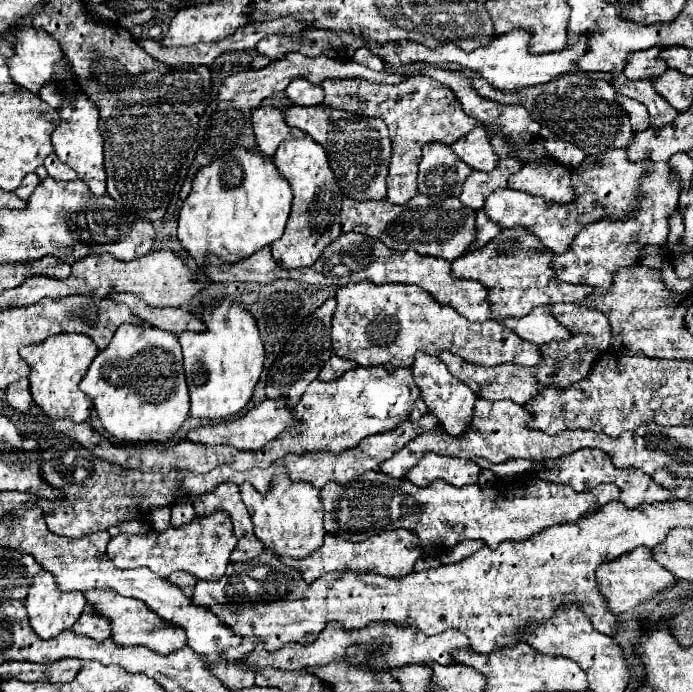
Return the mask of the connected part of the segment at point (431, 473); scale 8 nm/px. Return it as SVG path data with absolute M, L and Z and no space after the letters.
M426 453L422 461L408 471L408 479L416 487L424 487L434 483L436 479L444 479L450 485L462 487L470 483L478 483L480 467L470 461L470 459L460 459L460 457L444 457L436 453Z

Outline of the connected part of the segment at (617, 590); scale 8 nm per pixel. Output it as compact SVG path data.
M638 547L632 553L624 553L618 559L600 565L596 571L596 579L598 579L598 589L608 599L608 607L614 615L620 615L624 611L638 607L640 603L650 601L652 597L656 597L658 593L664 593L666 589L670 589L676 583L676 577L670 571L666 571L664 567L660 567L654 561L652 551L644 549L644 547Z

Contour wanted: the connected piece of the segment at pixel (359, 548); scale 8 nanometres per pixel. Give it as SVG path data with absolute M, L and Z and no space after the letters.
M394 529L394 531L384 531L378 535L372 535L368 541L360 541L360 543L352 543L352 541L344 541L342 537L332 537L332 533L326 533L324 537L324 545L308 555L306 559L292 559L292 557L280 557L286 565L302 571L304 581L312 583L314 579L330 573L330 571L372 571L372 573L380 573L380 575L390 575L390 577L404 577L408 573L412 573L416 559L421 557L425 552L420 547L420 541L417 535L408 529Z

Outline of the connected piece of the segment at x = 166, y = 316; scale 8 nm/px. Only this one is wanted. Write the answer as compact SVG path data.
M114 293L112 299L128 305L136 317L150 323L152 327L170 331L174 335L180 335L184 331L202 331L206 327L198 315L194 315L182 307L162 307L162 309L150 307L150 305L144 305L144 301L140 301L132 293Z

